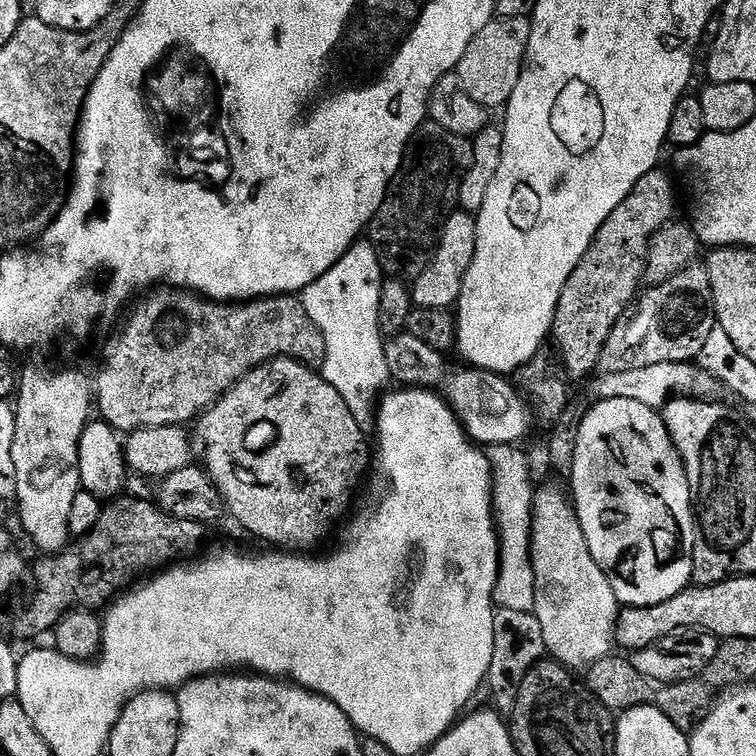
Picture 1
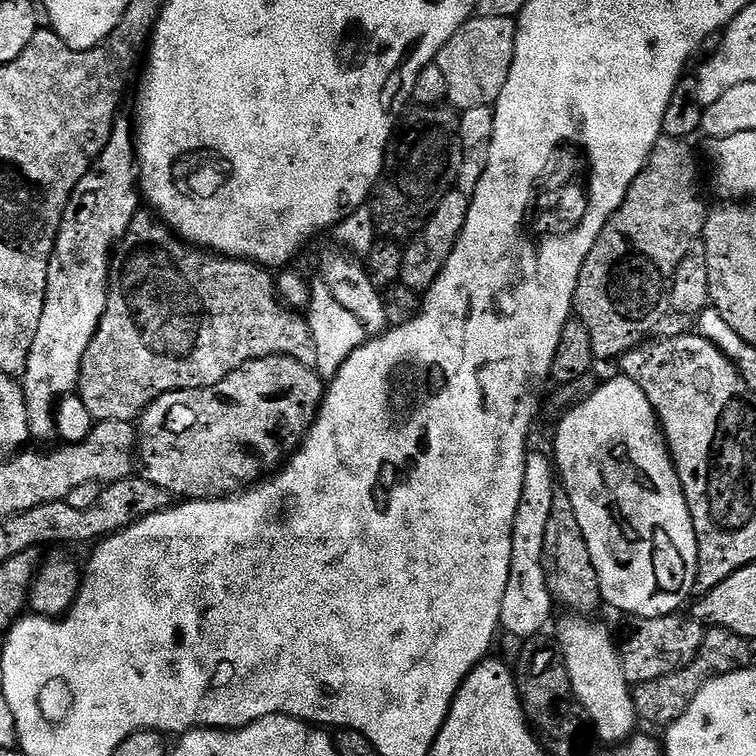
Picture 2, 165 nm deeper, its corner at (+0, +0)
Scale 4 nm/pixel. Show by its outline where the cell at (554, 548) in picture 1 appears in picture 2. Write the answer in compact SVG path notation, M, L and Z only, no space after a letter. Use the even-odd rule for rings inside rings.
M568 614L565 617L560 624L558 652L564 669L568 671L572 693L584 707L584 715L588 717L595 739L605 740L608 746L623 745L625 741L631 740L637 731L638 717L632 701L633 685L629 684L626 674L622 674L618 644L615 644L611 634L602 625L595 624L592 618L585 618L580 614Z

